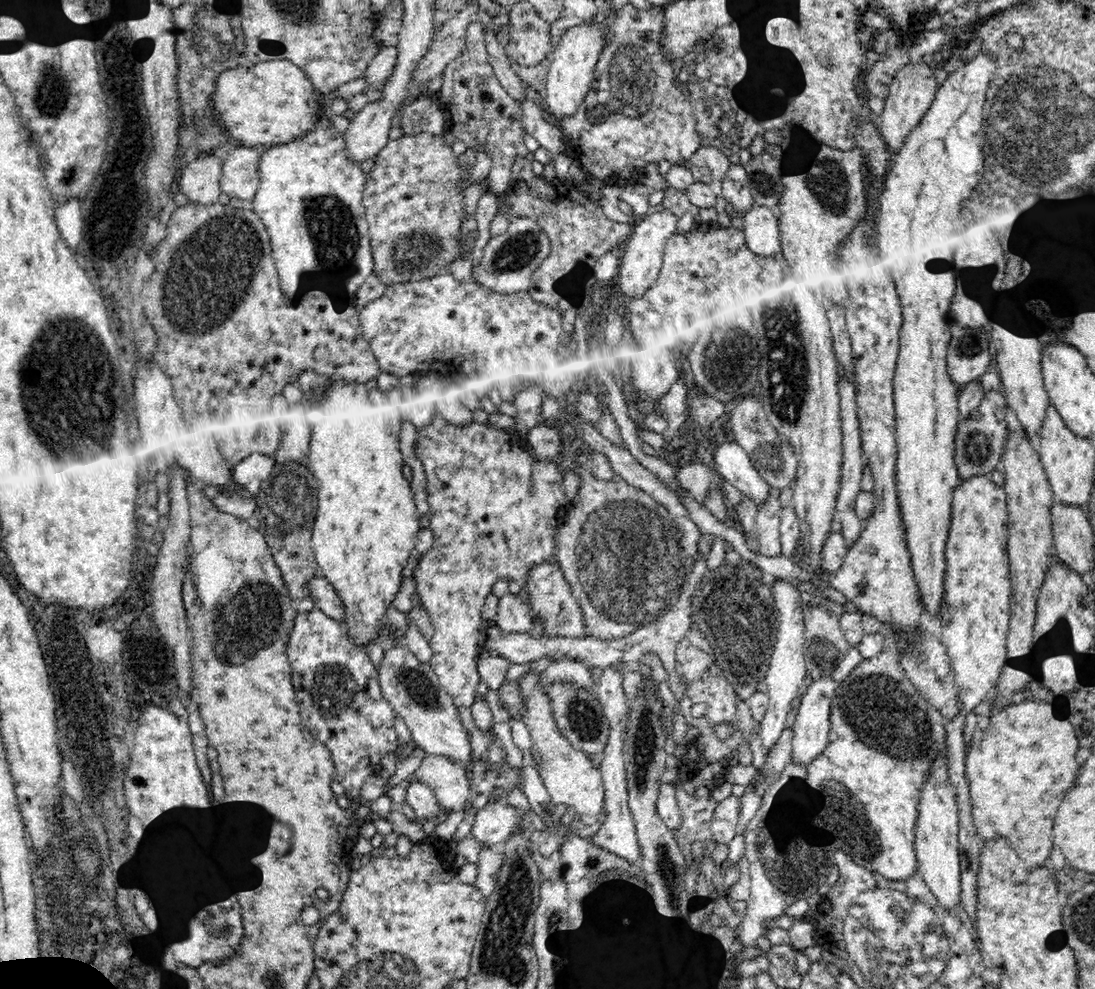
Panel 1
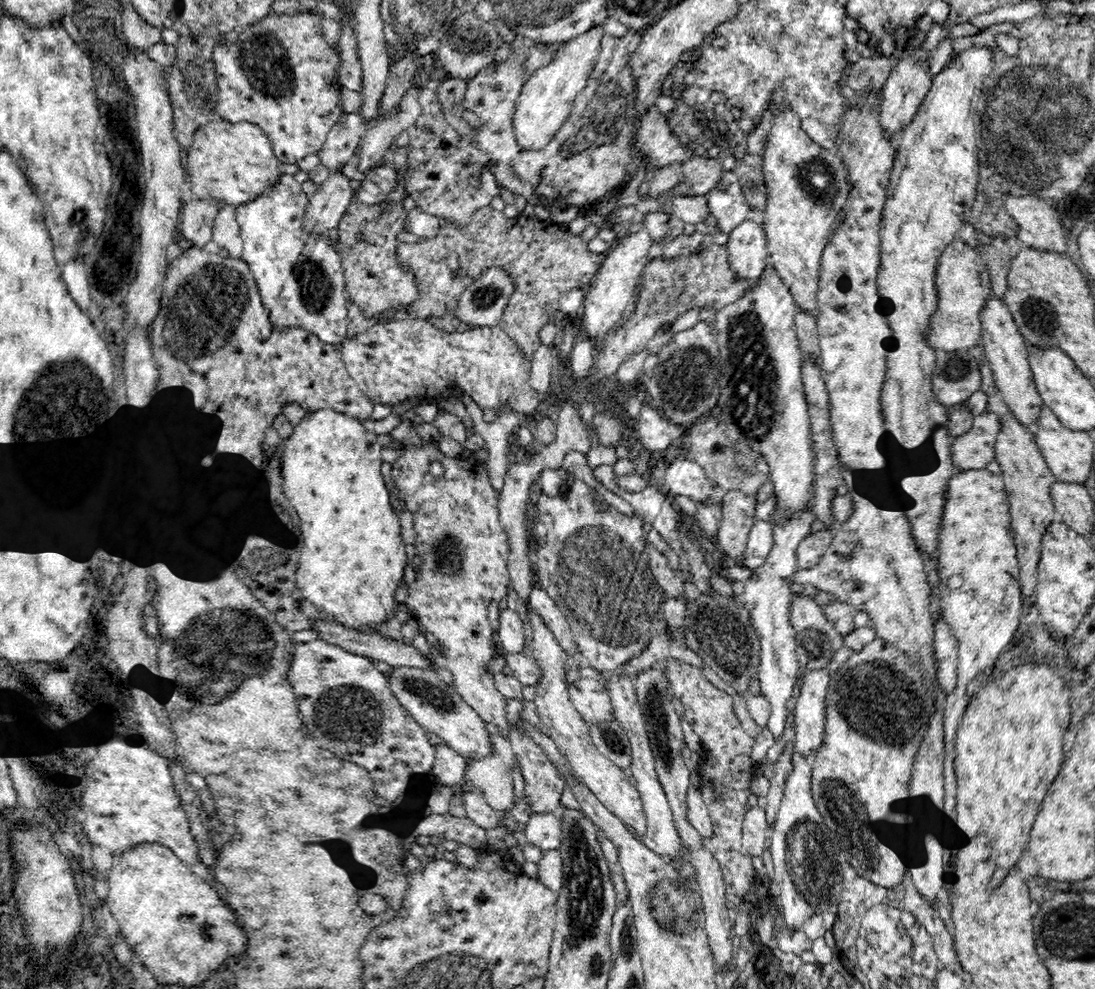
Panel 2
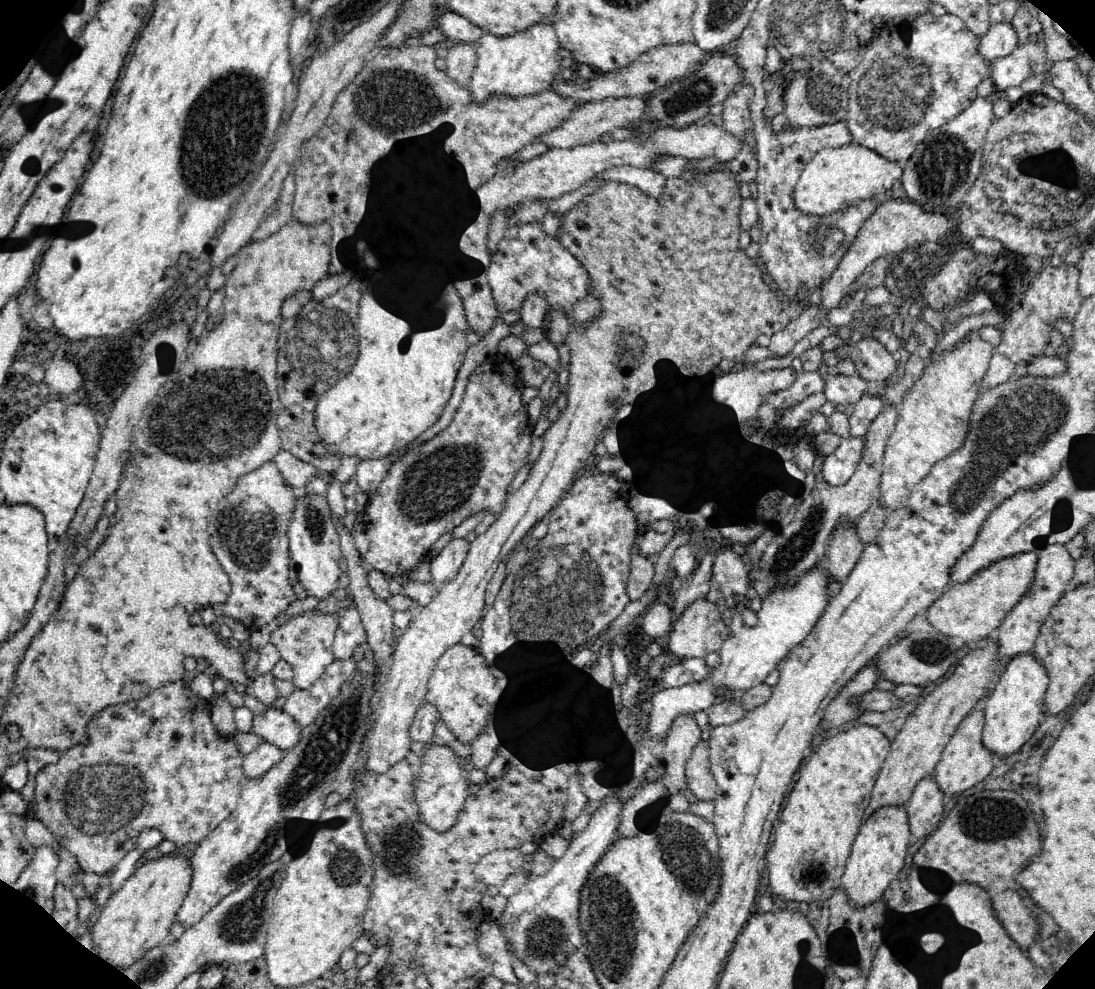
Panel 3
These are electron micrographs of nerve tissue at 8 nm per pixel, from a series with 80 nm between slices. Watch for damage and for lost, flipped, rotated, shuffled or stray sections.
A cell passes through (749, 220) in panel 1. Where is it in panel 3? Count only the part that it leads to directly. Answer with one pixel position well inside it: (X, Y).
(838, 469)

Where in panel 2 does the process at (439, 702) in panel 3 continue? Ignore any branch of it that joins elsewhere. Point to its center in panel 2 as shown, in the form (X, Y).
(592, 698)

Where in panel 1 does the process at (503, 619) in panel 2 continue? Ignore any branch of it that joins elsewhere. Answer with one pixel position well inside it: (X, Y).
(512, 616)

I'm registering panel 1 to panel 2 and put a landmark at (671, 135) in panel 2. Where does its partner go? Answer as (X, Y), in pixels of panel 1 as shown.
(680, 121)

